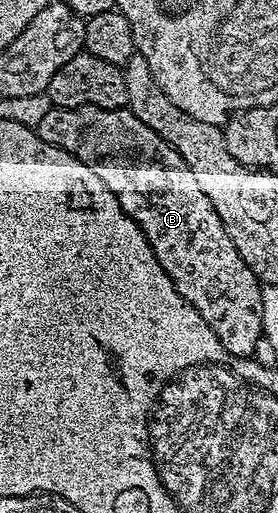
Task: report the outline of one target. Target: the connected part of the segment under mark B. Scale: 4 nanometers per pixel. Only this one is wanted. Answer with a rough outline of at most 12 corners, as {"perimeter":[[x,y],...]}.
{"perimeter":[[43,103],[228,359],[260,348],[260,276],[188,158],[129,106]]}

